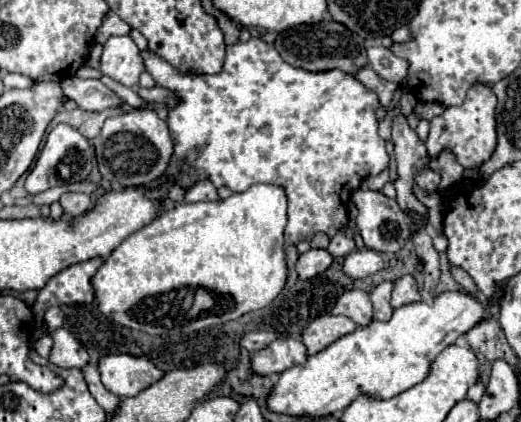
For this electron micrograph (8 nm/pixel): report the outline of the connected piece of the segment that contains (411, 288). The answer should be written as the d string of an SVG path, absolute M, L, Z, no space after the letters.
M402 276L394 282L394 292L392 292L392 306L400 308L408 302L420 302L420 292L418 292L418 284L412 276Z

